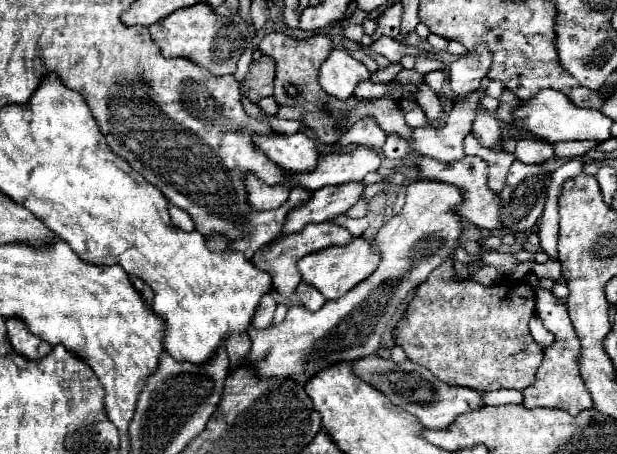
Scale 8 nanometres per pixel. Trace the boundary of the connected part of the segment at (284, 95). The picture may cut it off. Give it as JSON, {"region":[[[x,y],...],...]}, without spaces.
{"region":[[[269,33],[261,39],[259,49],[263,55],[269,55],[275,59],[275,101],[281,109],[291,109],[289,115],[295,117],[281,117],[281,119],[295,119],[305,123],[319,139],[319,143],[335,143],[339,139],[339,133],[335,131],[335,123],[341,119],[349,119],[349,123],[355,123],[359,119],[371,117],[385,133],[397,133],[401,137],[409,137],[411,127],[403,119],[403,111],[397,99],[391,95],[385,95],[375,101],[357,101],[355,97],[349,97],[349,101],[341,101],[335,97],[329,97],[323,89],[317,85],[317,69],[327,59],[331,51],[331,37],[329,35],[315,35],[305,41],[295,41],[283,33]]]}

